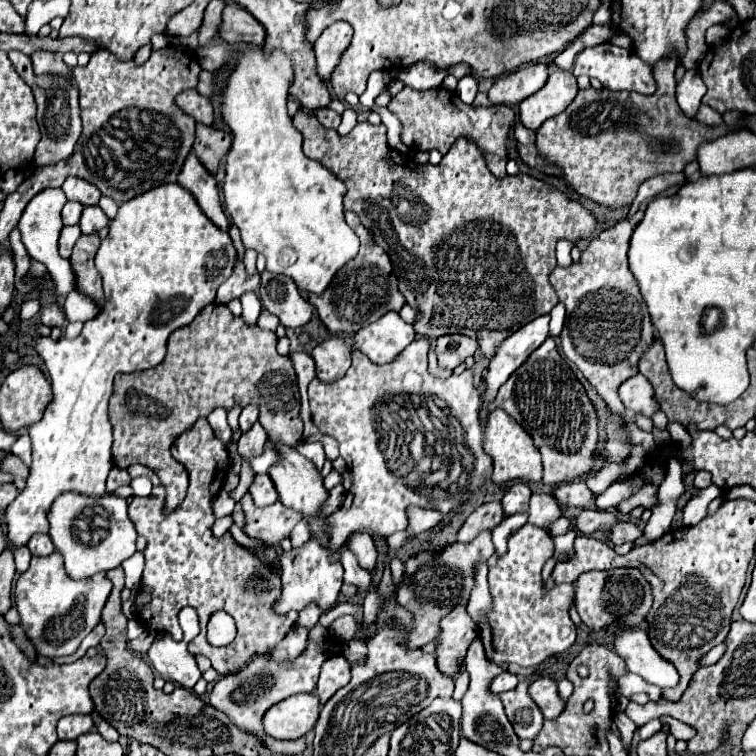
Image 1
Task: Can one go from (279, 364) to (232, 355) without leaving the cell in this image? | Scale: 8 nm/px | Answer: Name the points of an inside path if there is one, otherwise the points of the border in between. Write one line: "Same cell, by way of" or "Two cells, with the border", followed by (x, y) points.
Same cell, by way of (264, 353)

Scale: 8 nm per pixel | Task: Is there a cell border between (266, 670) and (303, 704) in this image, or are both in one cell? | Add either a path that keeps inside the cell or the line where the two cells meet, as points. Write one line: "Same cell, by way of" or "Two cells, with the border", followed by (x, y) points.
Two cells, with the border (264, 736), (265, 731), (262, 719), (270, 707), (277, 705), (288, 697), (314, 692)

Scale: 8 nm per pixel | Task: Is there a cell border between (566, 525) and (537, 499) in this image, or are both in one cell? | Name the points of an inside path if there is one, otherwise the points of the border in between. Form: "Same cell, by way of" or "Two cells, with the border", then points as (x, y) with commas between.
Two cells, with the border (548, 534), (550, 533), (550, 525), (552, 525), (552, 523), (556, 522), (561, 516), (563, 516)

